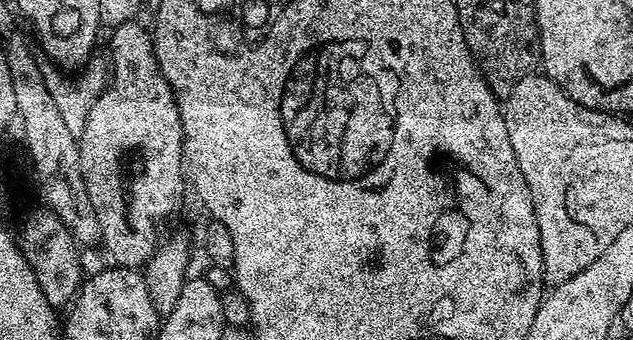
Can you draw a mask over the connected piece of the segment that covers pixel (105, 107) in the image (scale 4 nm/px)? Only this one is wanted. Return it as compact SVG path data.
M132 20L118 23L114 27L115 35L111 38L111 66L115 71L111 74L111 87L98 95L92 111L89 112L84 132L77 138L85 192L89 192L89 204L93 204L93 212L97 212L97 224L101 224L101 246L108 255L115 258L123 254L123 241L128 240L126 229L131 225L125 201L120 197L120 150L127 146L148 146L148 144L173 145L175 133L180 125L179 103L175 101L175 91L171 89L170 83L159 68L152 31L138 24L138 21Z

